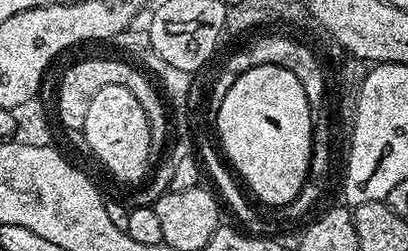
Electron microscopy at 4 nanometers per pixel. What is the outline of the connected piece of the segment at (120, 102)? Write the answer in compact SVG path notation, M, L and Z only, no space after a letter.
M102 87L89 96L82 136L89 151L118 180L145 180L144 172L150 164L150 123L146 119L146 111L142 111L142 103L138 103L126 87Z

